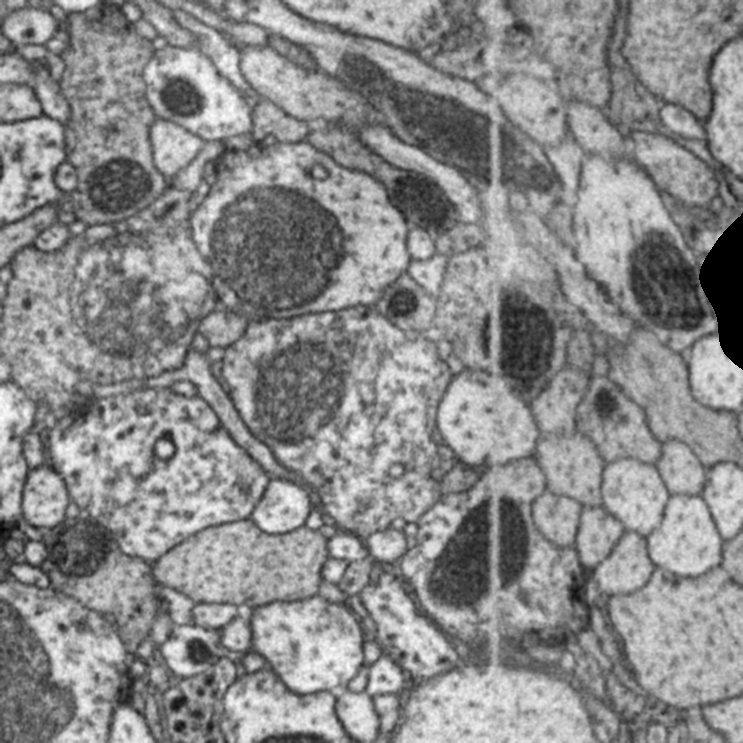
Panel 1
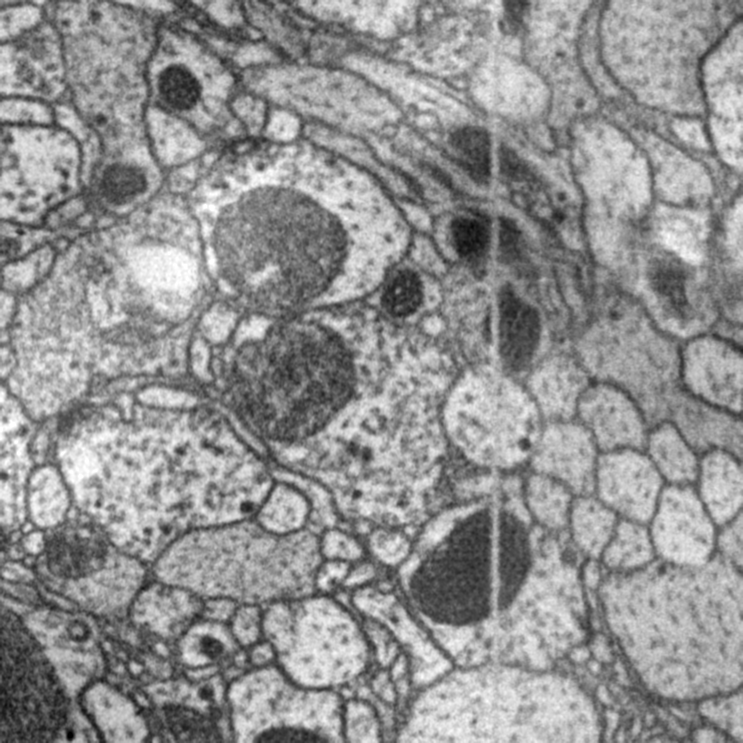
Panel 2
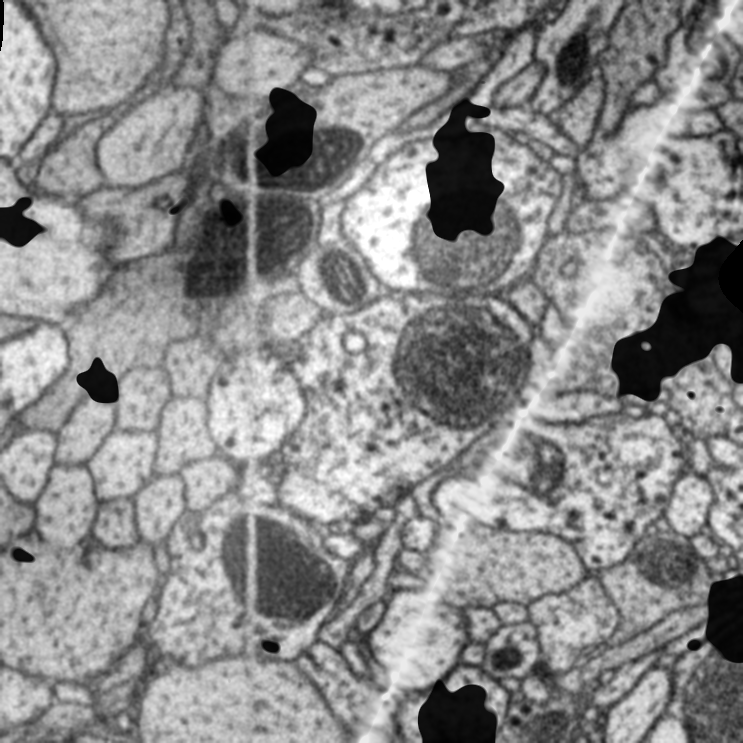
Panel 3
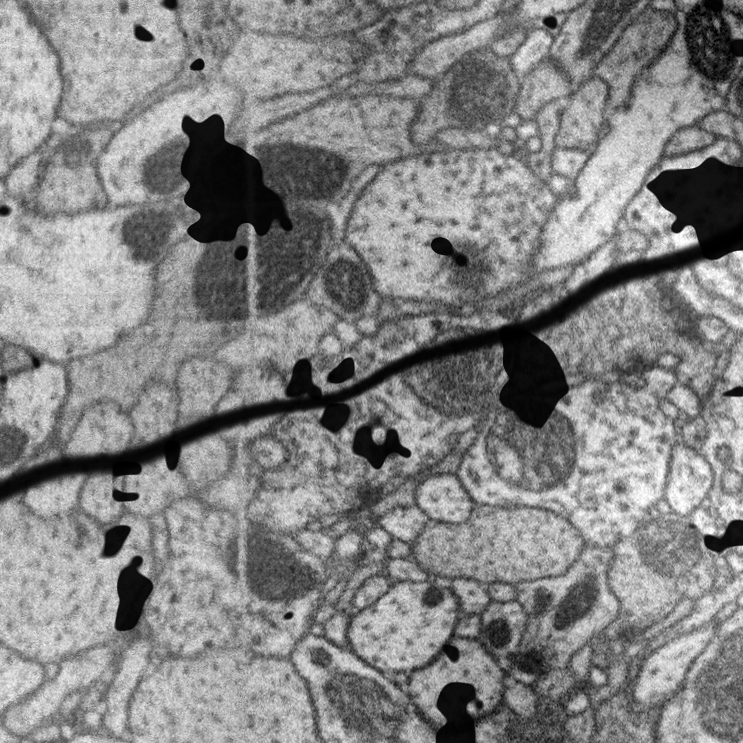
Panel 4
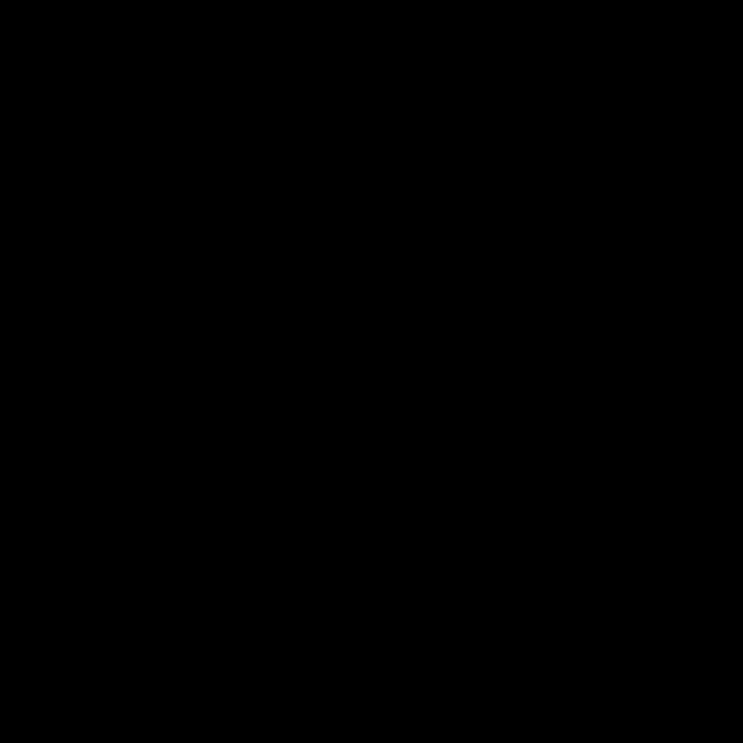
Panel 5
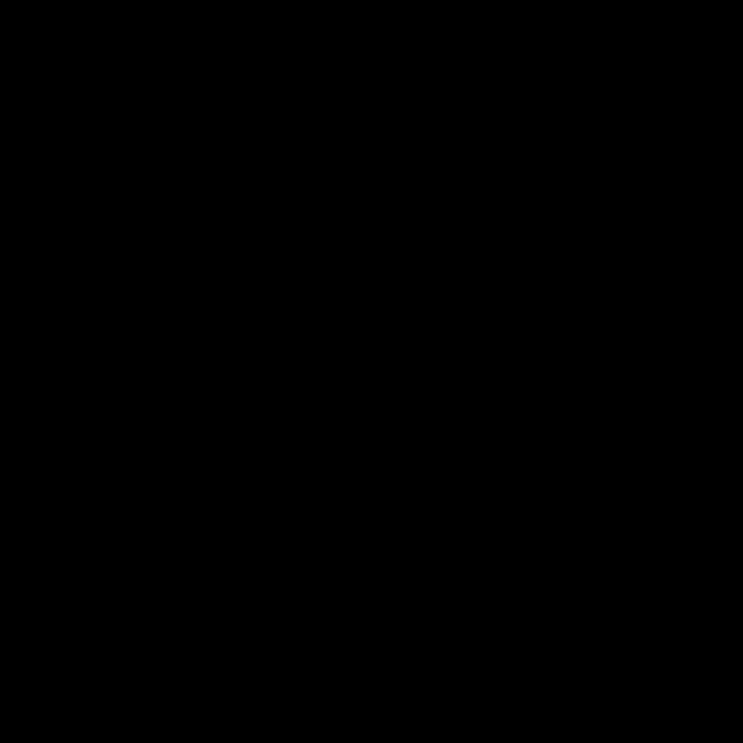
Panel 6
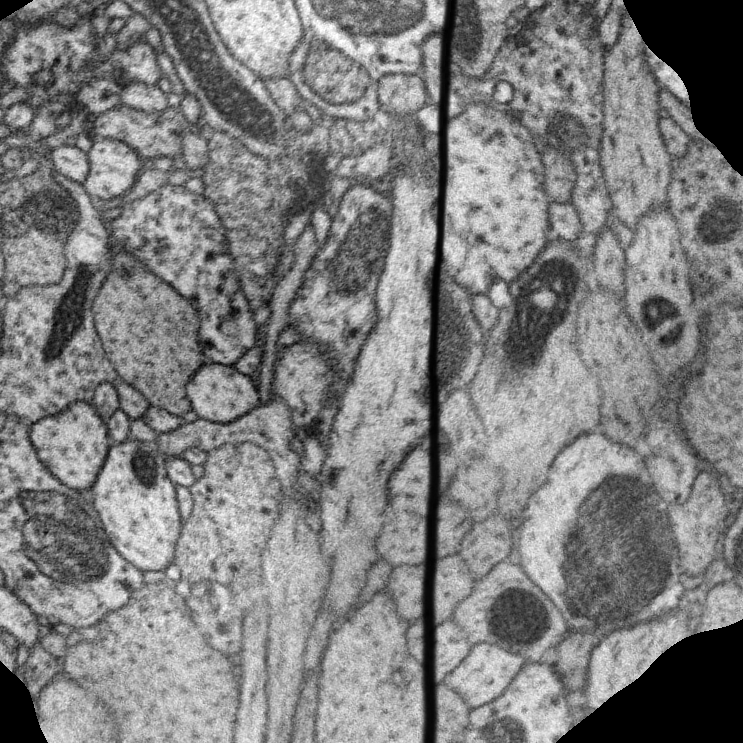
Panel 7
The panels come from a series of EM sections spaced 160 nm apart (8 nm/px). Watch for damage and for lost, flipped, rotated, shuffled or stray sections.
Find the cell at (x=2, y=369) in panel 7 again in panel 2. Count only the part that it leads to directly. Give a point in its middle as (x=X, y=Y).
(x=164, y=611)

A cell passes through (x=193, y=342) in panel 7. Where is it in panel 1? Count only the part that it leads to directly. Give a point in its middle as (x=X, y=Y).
(x=233, y=563)

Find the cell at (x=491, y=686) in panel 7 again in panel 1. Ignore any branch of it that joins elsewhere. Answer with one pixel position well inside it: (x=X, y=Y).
(x=730, y=492)

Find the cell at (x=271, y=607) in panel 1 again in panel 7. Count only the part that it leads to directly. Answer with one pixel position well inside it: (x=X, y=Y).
(x=135, y=502)

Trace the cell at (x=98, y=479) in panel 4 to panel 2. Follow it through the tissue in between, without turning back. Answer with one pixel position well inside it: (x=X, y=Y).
(x=633, y=548)

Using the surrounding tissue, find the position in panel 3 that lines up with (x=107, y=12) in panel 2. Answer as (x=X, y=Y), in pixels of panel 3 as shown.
(x=639, y=4)

